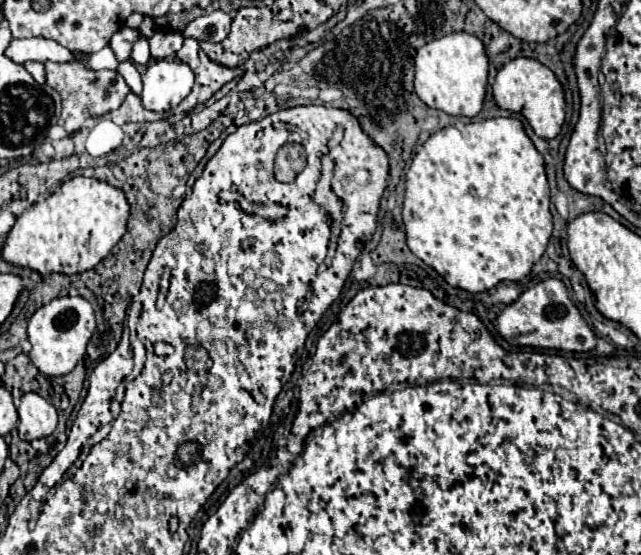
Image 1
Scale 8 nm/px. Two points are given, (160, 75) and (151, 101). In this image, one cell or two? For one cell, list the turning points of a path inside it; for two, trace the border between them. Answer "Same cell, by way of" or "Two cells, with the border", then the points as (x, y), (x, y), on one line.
Same cell, by way of (153, 86)

